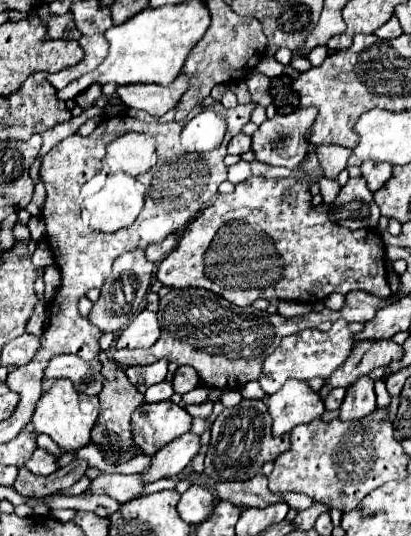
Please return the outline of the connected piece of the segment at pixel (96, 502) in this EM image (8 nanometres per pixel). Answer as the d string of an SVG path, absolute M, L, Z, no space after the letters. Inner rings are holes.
M78 494L78 496L60 496L50 502L50 508L72 508L72 510L92 510L98 516L114 514L120 504L110 496L100 494Z

